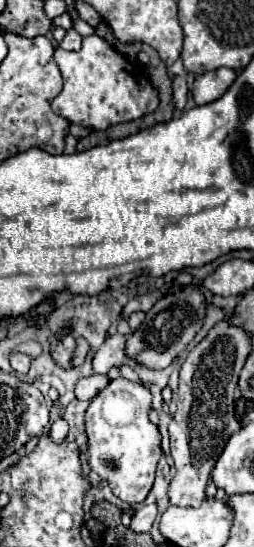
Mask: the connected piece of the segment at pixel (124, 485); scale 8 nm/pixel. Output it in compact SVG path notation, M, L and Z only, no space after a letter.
M124 377L112 379L86 409L86 459L94 473L108 481L112 493L134 505L142 503L152 489L158 459L162 457L160 431L148 419L152 393L144 383L134 383Z

